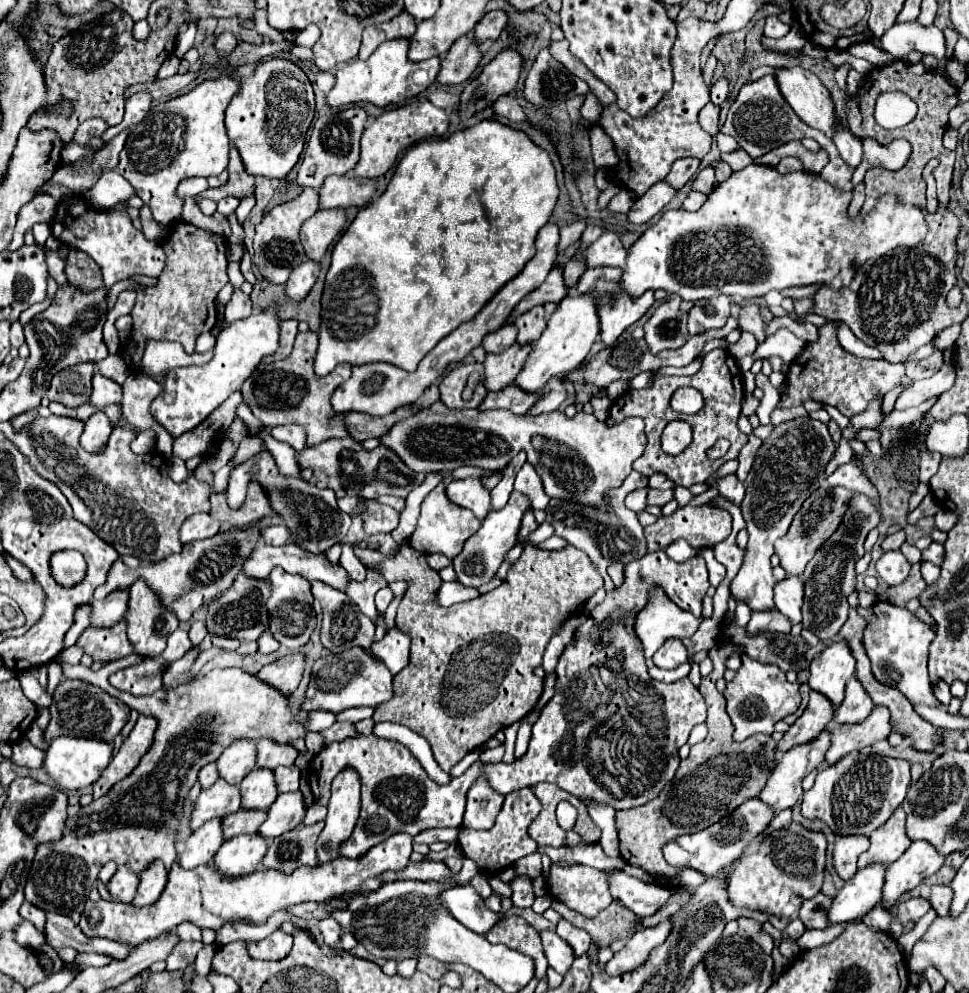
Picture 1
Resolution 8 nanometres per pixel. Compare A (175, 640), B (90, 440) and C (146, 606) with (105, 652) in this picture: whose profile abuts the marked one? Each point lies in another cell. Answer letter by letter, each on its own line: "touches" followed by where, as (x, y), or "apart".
A: apart
B: apart
C: touches (126, 635)

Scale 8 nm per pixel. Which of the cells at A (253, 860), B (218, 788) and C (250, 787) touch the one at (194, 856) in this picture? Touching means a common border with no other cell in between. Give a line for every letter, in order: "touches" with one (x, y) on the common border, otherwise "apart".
A: touches (216, 852)
B: touches (207, 821)
C: apart

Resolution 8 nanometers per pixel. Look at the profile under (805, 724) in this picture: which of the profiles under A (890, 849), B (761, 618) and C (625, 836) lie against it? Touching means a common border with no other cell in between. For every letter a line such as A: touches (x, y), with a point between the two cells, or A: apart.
A: apart
B: apart
C: touches (776, 750)

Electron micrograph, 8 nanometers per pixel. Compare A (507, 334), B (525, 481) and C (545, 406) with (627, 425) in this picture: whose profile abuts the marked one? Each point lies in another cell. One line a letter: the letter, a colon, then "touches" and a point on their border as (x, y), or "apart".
A: apart
B: touches (540, 478)
C: touches (542, 413)

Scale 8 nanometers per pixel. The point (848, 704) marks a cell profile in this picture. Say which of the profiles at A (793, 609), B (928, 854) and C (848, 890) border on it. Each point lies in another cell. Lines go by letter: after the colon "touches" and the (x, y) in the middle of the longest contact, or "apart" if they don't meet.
A: apart
B: apart
C: apart

